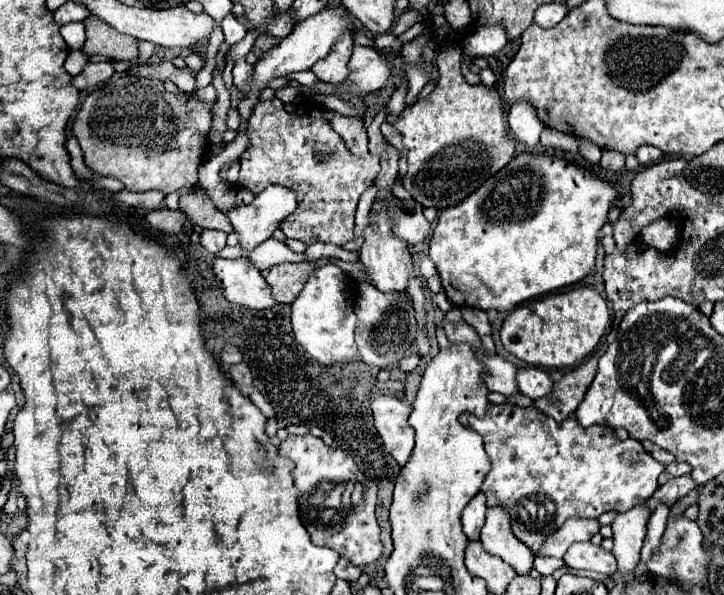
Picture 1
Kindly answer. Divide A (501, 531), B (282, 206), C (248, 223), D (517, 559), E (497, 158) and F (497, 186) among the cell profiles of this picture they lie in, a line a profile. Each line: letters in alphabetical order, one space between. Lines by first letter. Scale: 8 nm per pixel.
A D
B C
E
F

